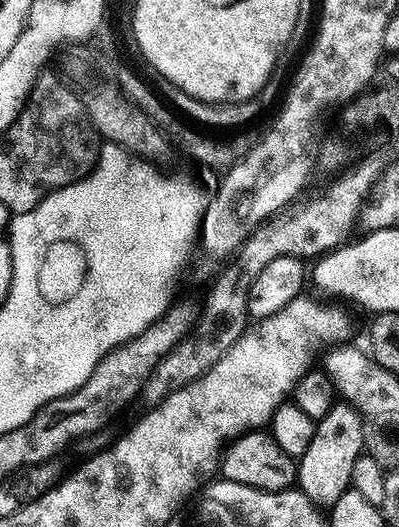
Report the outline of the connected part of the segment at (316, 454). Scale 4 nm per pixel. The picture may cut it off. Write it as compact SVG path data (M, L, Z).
M337 402L323 419L316 421L311 446L296 461L296 487L312 504L332 506L352 485L351 470L365 452L363 422L357 409L349 402Z

